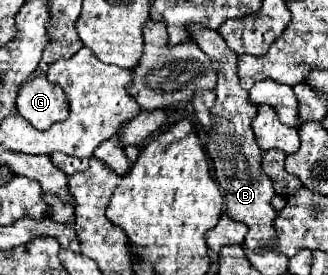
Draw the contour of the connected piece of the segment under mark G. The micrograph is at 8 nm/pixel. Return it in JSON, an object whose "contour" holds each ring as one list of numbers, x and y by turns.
{"contour":[[35,75,29,81,25,81,17,95,17,111,35,127,35,129,49,129,53,123,63,121,67,117,67,101,63,99,63,89,51,81,47,81,45,75]]}

